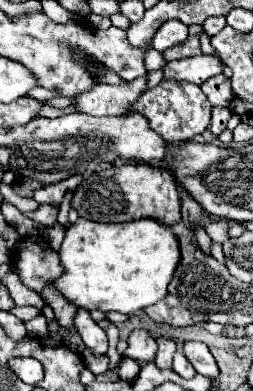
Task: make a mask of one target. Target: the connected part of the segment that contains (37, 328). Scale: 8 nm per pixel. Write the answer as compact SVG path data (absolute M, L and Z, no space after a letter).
M39 314L37 318L33 318L33 320L27 322L25 326L27 326L27 336L29 336L29 338L37 338L37 340L39 340L39 338L43 338L43 336L49 334L47 320L45 320L43 314Z

